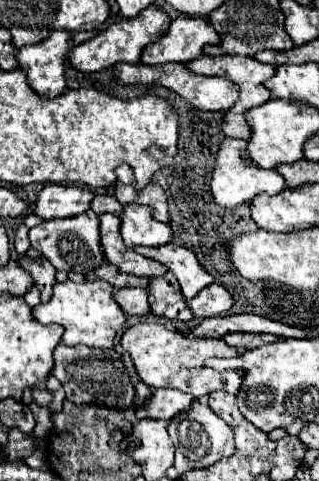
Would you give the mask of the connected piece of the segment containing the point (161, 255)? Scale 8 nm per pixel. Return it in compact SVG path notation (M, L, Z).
M169 243L161 247L133 247L133 249L145 257L163 263L169 271L173 271L181 285L181 293L185 295L187 301L191 301L199 291L215 283L215 277L201 267L195 253L183 245Z

